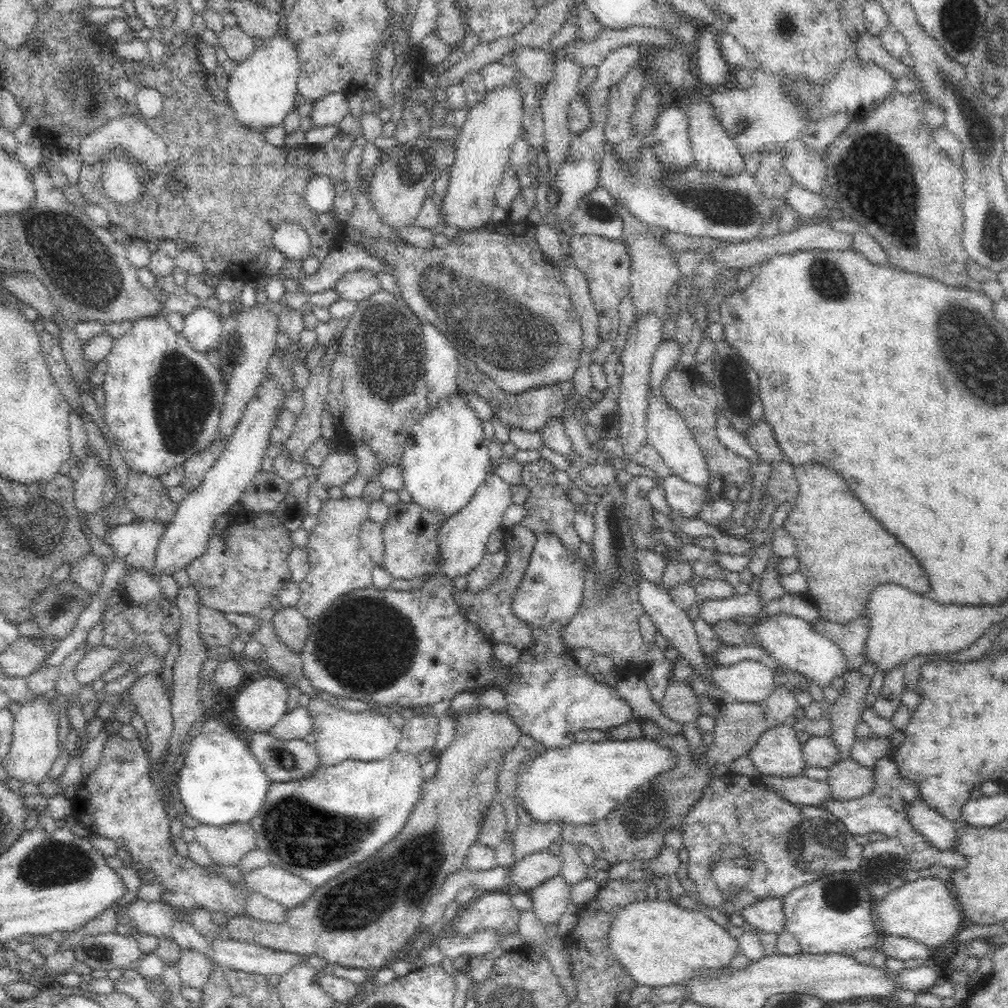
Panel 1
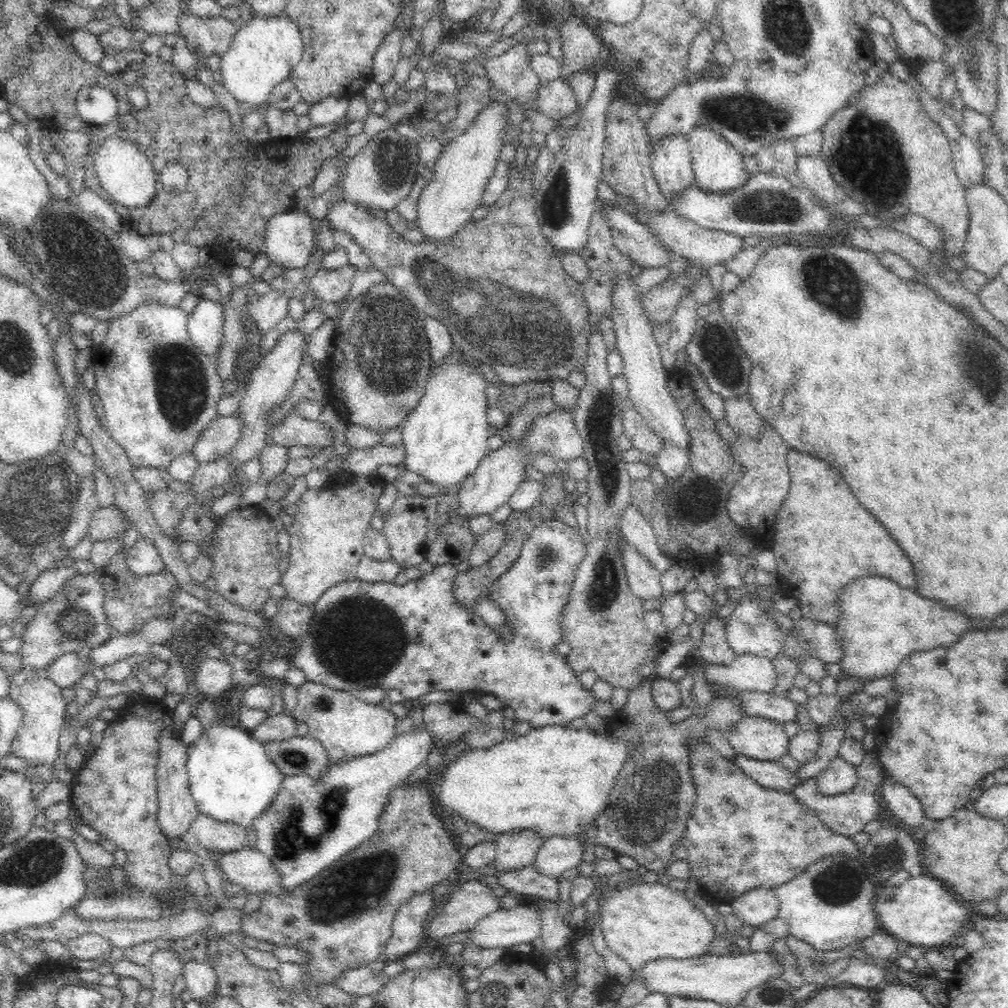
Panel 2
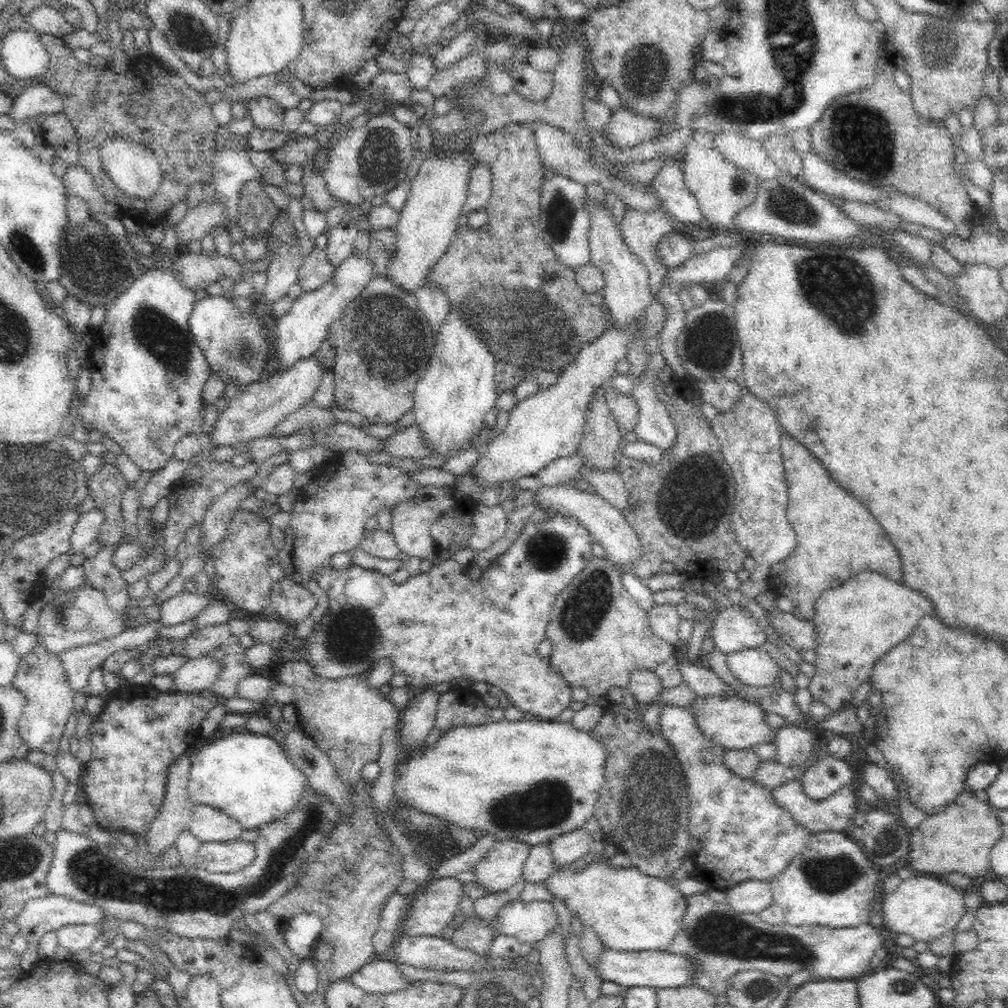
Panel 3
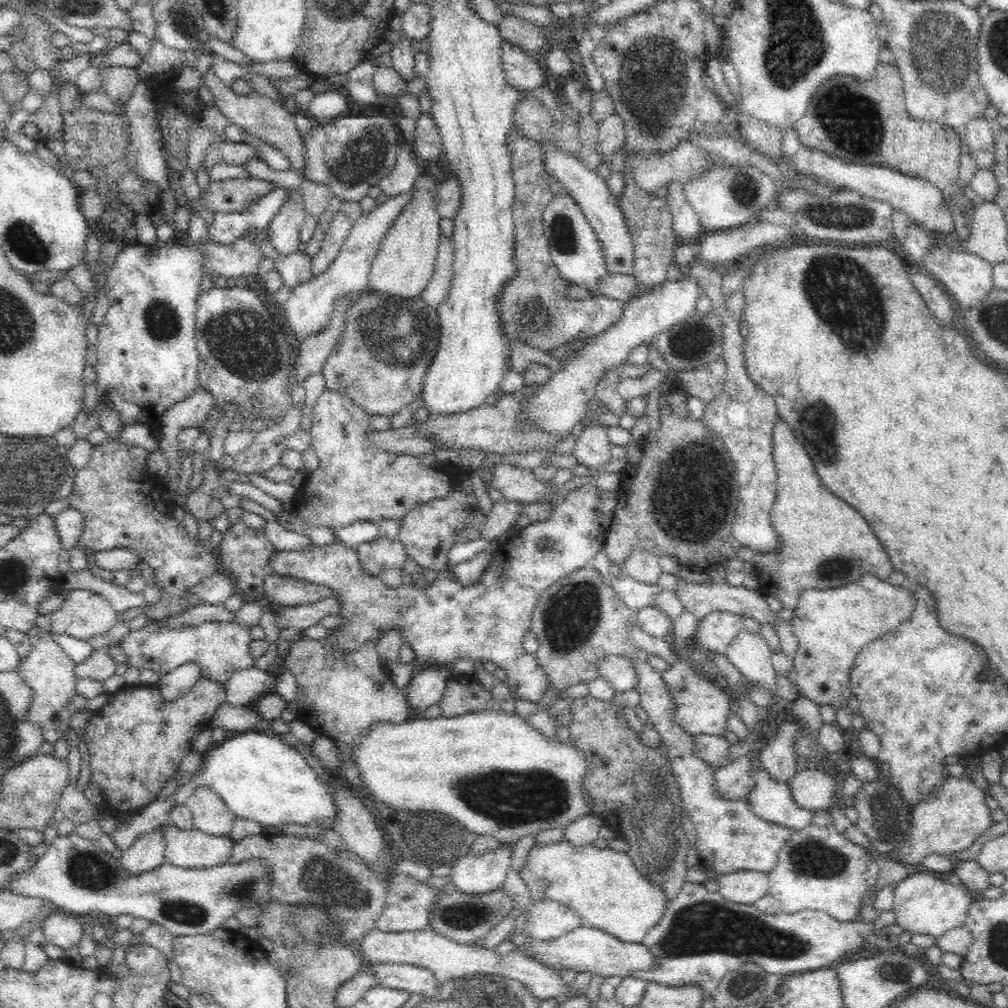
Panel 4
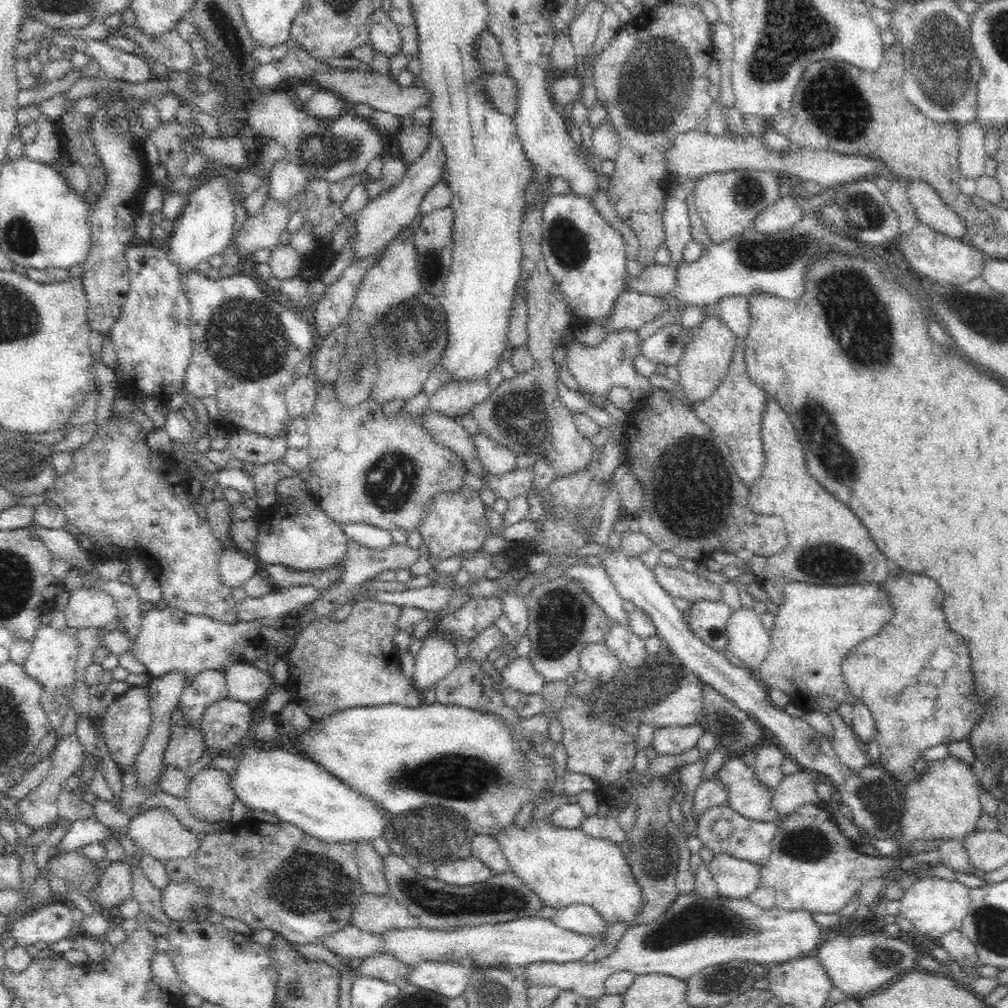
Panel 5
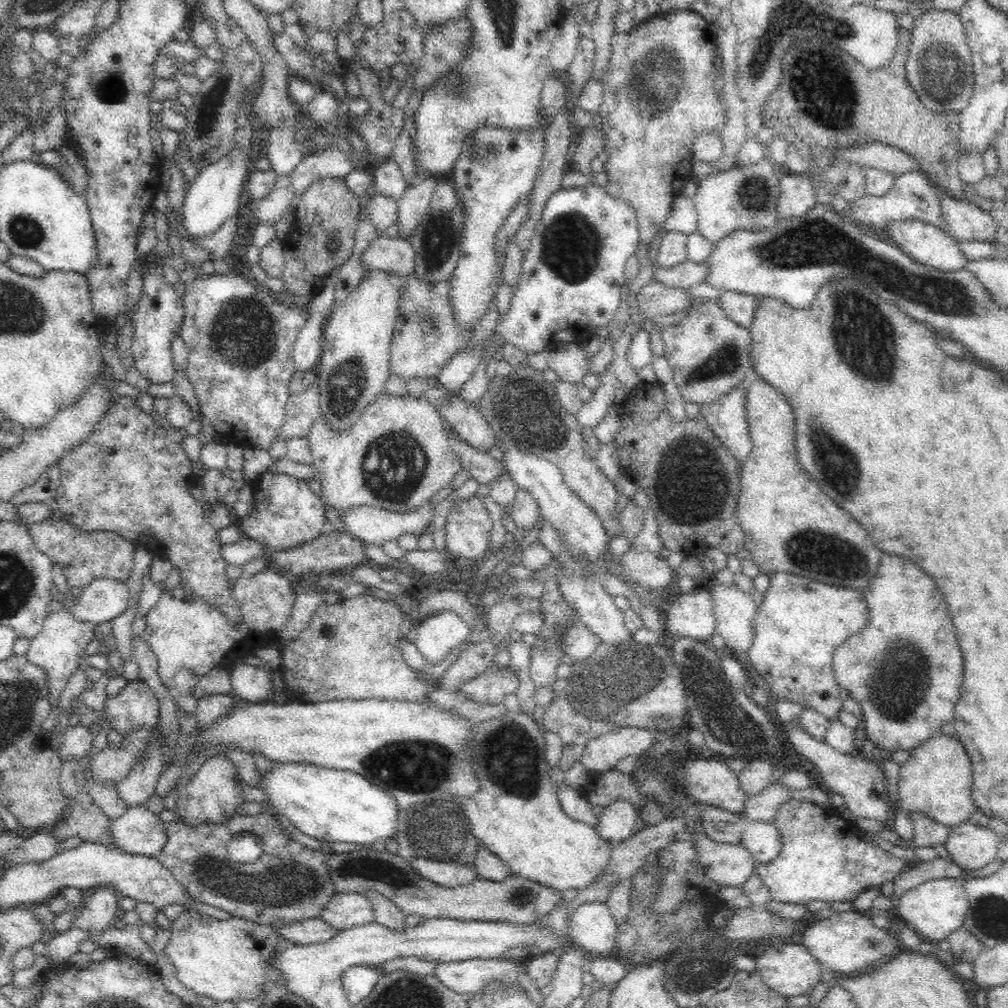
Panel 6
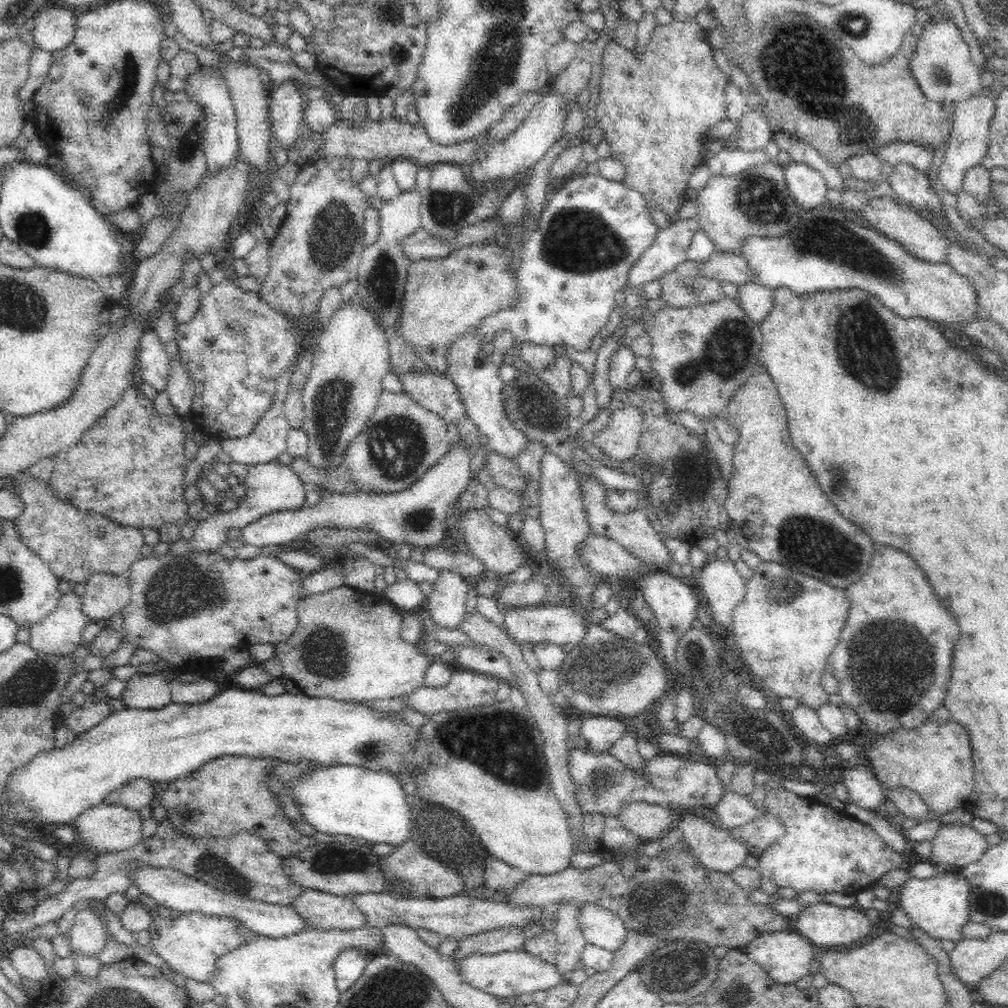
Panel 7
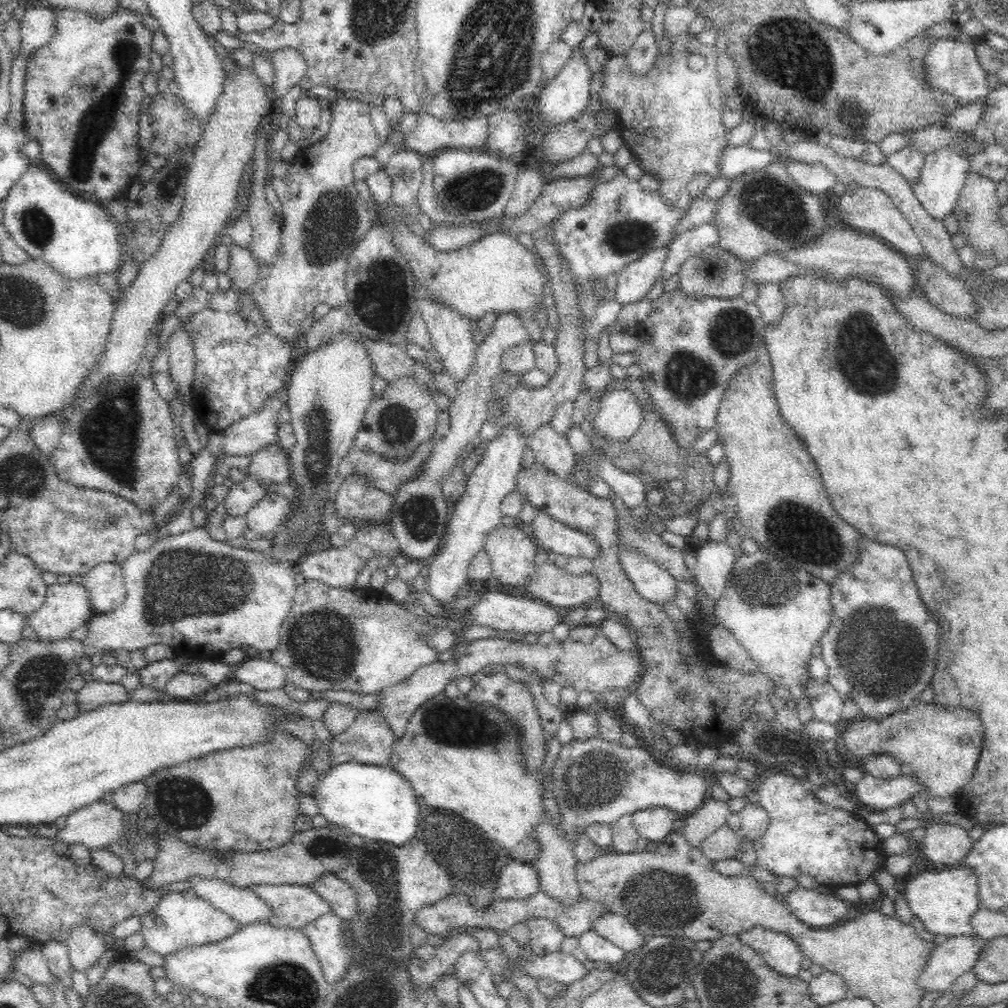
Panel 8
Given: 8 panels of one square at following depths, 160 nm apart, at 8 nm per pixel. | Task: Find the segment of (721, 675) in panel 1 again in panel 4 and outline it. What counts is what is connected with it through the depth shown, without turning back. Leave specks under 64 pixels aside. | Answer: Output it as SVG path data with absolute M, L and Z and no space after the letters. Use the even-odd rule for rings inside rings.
M742 631L726 648L725 656L734 665L743 679L758 682L766 691L778 700L776 677L778 675L772 665L772 653L762 634Z

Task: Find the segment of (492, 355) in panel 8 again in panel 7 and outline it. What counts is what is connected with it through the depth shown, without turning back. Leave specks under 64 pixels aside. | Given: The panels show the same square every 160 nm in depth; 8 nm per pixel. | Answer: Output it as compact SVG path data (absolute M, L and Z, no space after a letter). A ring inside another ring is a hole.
M464 444L452 447L444 458L430 467L424 478L414 487L399 493L378 495L374 493L354 492L342 494L324 490L321 501L316 505L301 508L298 512L278 512L270 514L241 529L240 545L265 547L292 545L308 536L316 529L356 530L376 534L380 540L392 542L396 547L401 543L430 548L443 543L446 532L446 511L450 504L469 484L468 453Z

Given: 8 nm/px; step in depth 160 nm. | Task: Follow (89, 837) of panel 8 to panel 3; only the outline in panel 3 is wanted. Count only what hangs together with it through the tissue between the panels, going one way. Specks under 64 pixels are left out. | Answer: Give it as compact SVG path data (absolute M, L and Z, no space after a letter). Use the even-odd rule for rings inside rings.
M250 841L201 843L197 852L200 868L218 874L236 874L249 867L256 858L255 844Z

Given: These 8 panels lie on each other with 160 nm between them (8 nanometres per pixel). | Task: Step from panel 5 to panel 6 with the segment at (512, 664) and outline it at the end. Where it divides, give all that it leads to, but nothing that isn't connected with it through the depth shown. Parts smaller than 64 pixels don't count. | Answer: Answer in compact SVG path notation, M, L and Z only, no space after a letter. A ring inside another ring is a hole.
M510 667L490 668L483 676L464 683L461 688L468 698L482 704L502 703L506 696L515 694L520 679Z

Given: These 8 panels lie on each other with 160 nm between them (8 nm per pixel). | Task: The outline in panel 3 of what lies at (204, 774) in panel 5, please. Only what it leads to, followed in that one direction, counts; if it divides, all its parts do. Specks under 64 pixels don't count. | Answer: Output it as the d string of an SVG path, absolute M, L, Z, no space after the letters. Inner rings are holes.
M208 806L192 808L188 830L201 843L227 843L242 840L245 828L236 820Z

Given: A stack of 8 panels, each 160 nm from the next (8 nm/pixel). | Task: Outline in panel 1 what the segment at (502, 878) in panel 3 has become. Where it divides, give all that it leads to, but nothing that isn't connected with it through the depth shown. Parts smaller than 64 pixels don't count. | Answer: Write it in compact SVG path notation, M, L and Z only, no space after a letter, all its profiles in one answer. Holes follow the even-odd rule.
M518 806L517 812L517 826L513 837L516 861L537 852L544 852L552 842L562 840L565 822L561 820L539 822L528 815L528 811L522 806Z

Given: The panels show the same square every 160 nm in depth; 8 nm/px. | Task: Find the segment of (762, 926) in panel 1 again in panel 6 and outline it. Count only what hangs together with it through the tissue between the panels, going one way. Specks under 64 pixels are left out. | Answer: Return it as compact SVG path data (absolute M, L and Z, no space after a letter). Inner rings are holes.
M700 822L695 824L695 857L713 883L728 888L741 886L755 873L756 862L744 847L710 840Z

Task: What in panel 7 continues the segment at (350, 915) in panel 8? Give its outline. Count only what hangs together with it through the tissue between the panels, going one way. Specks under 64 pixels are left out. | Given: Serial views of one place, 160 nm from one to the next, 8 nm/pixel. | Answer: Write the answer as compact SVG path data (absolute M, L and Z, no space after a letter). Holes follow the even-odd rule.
M370 893L365 895L352 895L353 901L366 915L367 925L372 928L381 928L386 922L405 924L410 928L424 928L438 933L444 939L453 938L457 941L464 936L477 935L488 931L504 928L504 926L524 926L538 920L544 909L520 909L512 907L502 901L490 899L470 899L466 895L453 895L439 898L410 898L410 896L396 896L390 893Z

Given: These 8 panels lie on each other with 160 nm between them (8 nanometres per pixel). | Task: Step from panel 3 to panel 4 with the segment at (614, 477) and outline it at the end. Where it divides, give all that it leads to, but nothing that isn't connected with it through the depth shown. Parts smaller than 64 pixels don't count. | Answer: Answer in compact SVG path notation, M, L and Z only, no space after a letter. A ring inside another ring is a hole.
M588 424L575 435L575 450L572 455L578 464L586 466L588 472L593 469L597 474L607 472L604 468L612 459L607 429L604 426Z

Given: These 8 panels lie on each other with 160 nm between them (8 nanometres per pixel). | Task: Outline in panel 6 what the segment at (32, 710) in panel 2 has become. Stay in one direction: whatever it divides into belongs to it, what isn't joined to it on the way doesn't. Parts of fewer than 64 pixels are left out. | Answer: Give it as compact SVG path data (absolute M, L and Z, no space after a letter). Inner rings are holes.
M60 610L47 615L38 636L30 641L27 660L47 675L50 708L56 707L60 702L60 696L68 684L68 679L79 666L80 657L85 654L86 646L92 640L94 631L93 624L77 621L71 611Z

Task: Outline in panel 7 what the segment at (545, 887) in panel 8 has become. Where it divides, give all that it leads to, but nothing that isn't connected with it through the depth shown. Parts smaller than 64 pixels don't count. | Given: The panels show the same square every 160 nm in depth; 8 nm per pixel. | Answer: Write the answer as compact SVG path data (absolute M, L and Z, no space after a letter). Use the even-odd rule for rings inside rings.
M558 903L557 925L555 935L557 951L555 954L554 967L560 973L558 985L570 984L570 978L575 970L580 970L583 960L584 947L587 945L582 938L582 933L578 928L578 903Z

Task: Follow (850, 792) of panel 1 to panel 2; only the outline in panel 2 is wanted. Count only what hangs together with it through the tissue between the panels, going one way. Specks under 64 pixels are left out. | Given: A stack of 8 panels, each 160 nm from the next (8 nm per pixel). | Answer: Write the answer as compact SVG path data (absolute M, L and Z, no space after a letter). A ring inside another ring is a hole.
M840 756L814 779L822 794L836 796L850 792L858 782L857 776L857 766Z

